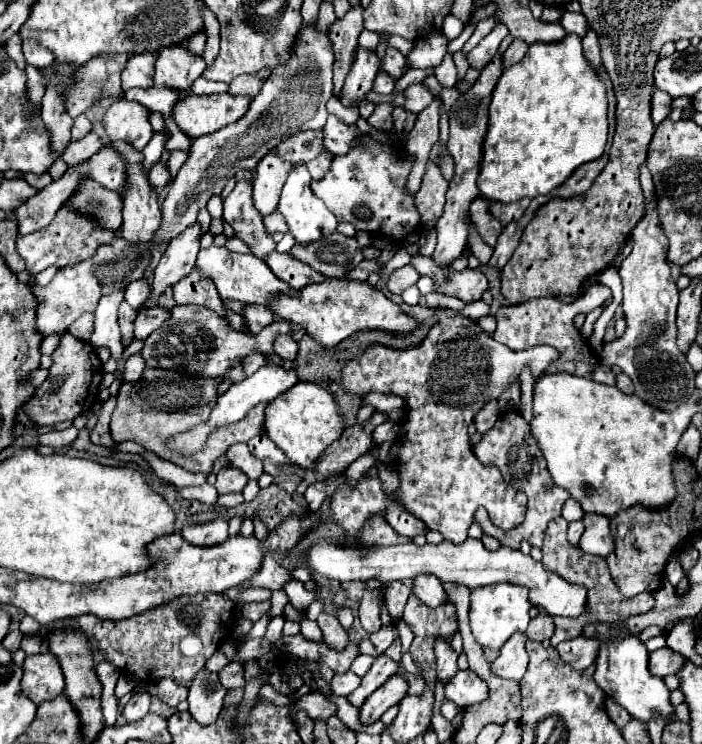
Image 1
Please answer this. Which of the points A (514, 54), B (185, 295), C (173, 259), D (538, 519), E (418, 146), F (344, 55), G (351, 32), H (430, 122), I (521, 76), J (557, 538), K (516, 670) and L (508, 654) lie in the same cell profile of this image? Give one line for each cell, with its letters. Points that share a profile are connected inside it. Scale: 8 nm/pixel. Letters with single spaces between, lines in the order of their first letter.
A
B
C
D
E H
F G
I
J
K L

